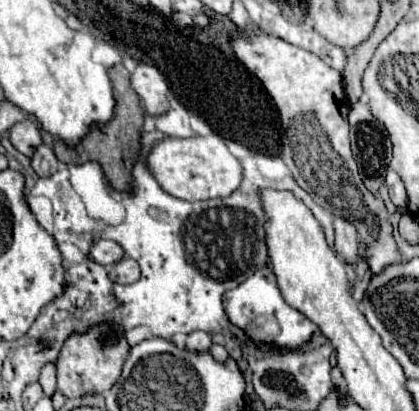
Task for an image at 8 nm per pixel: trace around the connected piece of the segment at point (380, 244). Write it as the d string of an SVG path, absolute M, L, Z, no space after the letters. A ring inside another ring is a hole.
M252 21L232 37L232 49L238 61L242 61L262 81L264 89L274 99L288 139L282 145L282 159L292 171L296 183L332 215L346 217L358 227L358 237L360 243L366 245L366 261L372 273L380 273L390 263L400 263L402 257L392 239L392 225L386 207L382 199L370 195L358 177L356 161L350 151L348 103L340 73L328 67L314 53L260 31Z

